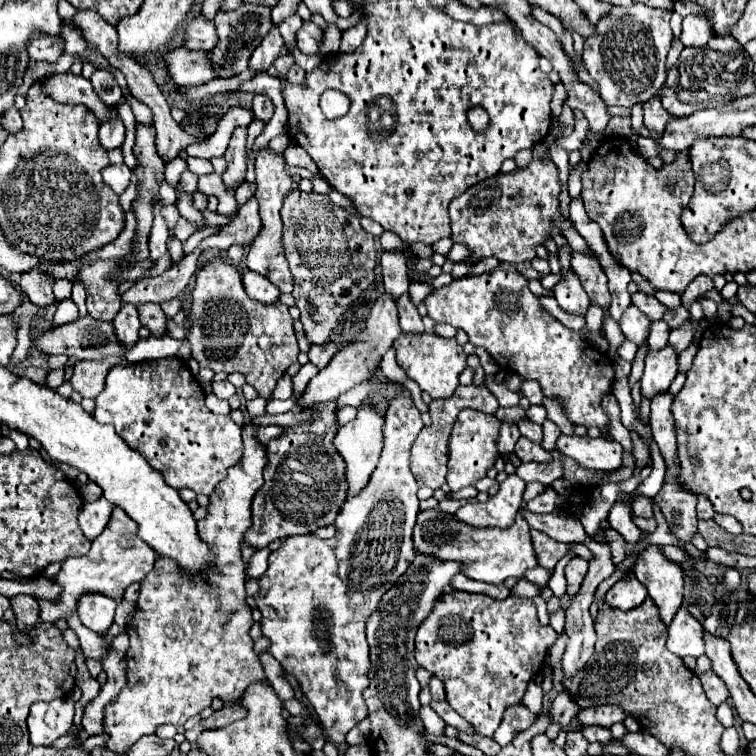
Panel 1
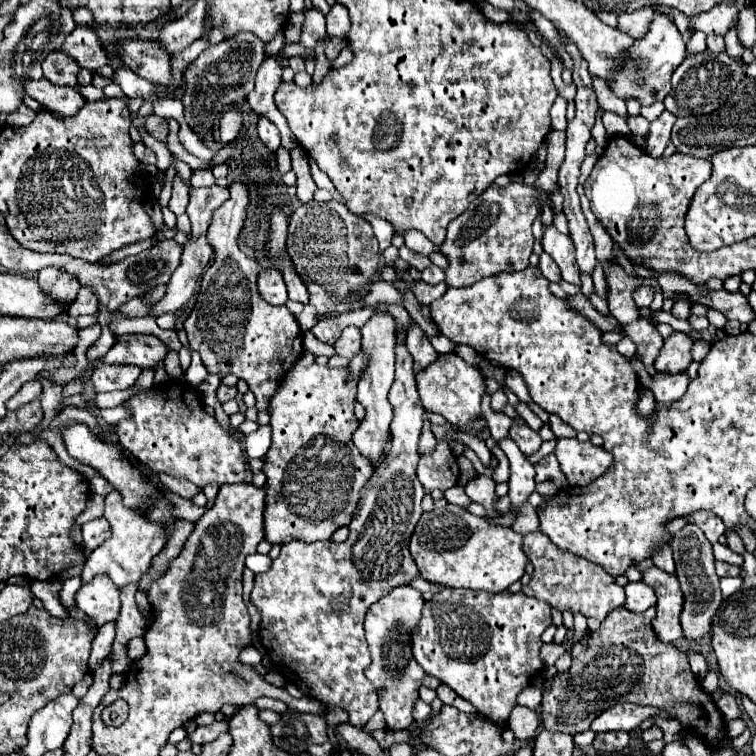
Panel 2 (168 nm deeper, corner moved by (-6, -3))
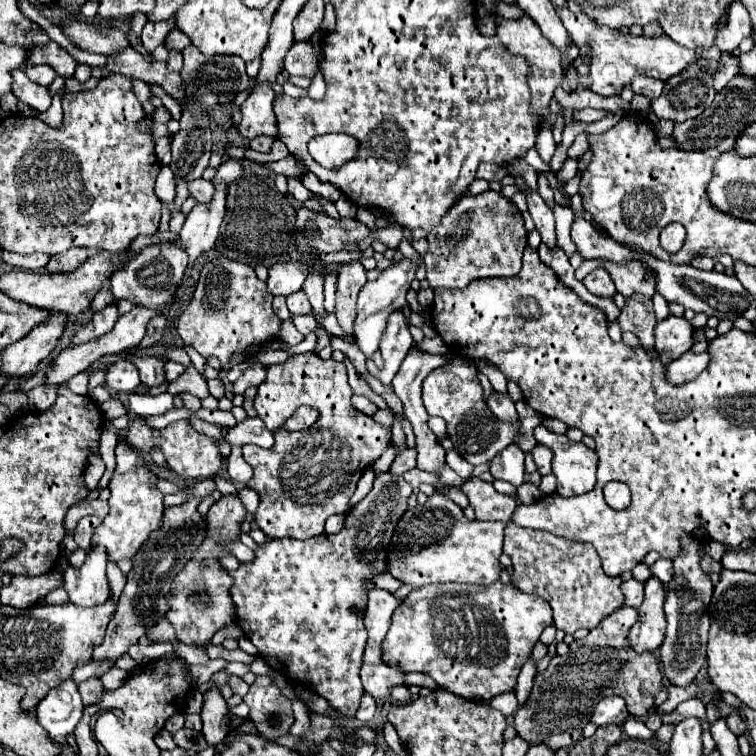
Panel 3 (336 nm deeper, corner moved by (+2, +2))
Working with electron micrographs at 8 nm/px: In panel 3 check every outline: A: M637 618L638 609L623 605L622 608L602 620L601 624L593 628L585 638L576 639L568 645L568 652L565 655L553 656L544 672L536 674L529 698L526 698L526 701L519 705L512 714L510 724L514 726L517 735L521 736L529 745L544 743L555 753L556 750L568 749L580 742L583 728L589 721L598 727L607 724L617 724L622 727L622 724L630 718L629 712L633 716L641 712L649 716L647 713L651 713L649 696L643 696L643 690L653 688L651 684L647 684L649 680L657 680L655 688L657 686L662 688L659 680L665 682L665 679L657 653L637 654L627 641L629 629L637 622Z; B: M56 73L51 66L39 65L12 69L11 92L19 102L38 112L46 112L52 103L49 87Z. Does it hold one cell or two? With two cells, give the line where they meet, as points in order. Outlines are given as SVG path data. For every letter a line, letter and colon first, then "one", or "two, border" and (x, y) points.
A: two, border (629, 711), (624, 701), (618, 695), (607, 695), (594, 706), (590, 720)
B: two, border (24, 67), (24, 73), (32, 81), (46, 87)

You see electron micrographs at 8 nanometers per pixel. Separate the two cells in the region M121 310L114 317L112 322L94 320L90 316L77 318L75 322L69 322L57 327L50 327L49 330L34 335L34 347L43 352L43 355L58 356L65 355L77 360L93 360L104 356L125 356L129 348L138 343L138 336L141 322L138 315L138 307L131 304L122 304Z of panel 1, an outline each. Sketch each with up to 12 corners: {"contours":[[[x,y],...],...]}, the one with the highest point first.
{"contours":[[[122,304],[112,320],[116,343],[133,348],[141,322],[138,307]],[[90,316],[34,335],[43,355],[125,356],[112,322]]]}

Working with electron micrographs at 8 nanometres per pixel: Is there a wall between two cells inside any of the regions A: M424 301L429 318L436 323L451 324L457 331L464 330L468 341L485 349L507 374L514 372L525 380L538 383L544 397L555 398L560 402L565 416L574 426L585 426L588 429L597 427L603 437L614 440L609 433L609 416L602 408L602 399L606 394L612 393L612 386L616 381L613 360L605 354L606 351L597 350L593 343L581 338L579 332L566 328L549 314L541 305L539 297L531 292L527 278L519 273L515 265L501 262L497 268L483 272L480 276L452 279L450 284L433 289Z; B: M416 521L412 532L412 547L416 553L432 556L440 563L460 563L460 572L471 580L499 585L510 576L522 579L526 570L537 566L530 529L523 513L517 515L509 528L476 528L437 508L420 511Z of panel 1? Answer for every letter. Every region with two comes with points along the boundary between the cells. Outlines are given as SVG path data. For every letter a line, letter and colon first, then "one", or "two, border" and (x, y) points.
A: one
B: one

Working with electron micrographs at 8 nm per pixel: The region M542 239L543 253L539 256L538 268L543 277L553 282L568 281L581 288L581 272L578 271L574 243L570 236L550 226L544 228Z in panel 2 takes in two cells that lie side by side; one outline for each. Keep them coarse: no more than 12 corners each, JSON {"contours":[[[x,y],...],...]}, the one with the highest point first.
{"contours":[[[554,226],[544,228],[543,252],[561,279],[581,288],[574,243]],[[551,255],[539,256],[538,268],[545,279],[562,280],[559,266]]]}

